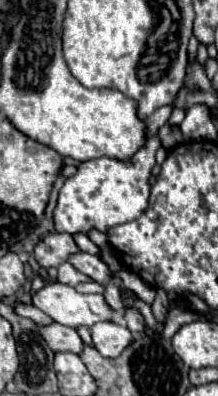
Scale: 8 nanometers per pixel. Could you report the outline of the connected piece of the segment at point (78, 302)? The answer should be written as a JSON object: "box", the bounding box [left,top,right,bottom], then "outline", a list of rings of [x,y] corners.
{"box":[33,283,113,327],"outline":[[[63,283],[45,285],[33,295],[33,305],[67,327],[91,327],[99,321],[111,321],[113,317],[113,309],[103,295],[83,295]]]}

